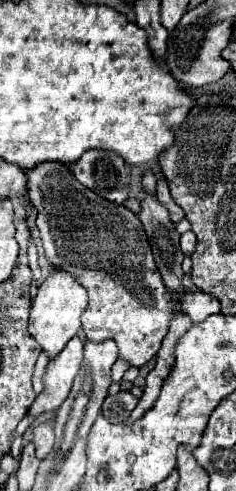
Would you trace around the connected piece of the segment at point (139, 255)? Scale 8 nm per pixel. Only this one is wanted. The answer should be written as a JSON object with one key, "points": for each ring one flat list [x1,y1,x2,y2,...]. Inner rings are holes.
{"points":[[43,162,35,166,35,170,25,172,29,182,29,198,31,204,39,210,37,214,37,228,41,232,45,256,51,262,53,268,67,270,85,290,87,290,87,308,81,316,85,337,89,341,101,342,106,339,114,340,118,346,119,358,125,358,131,366,143,366,149,362,159,346,163,336,167,334,169,322,177,312,187,314,191,322,203,322,207,316,219,312,219,302,201,290,195,292,171,292,161,280,161,274,157,270,151,246,147,242,147,236,143,232,143,226,139,218,127,210,123,204,117,206,101,196,97,196,93,190,85,188,77,178,67,170,65,164,59,162]]}

